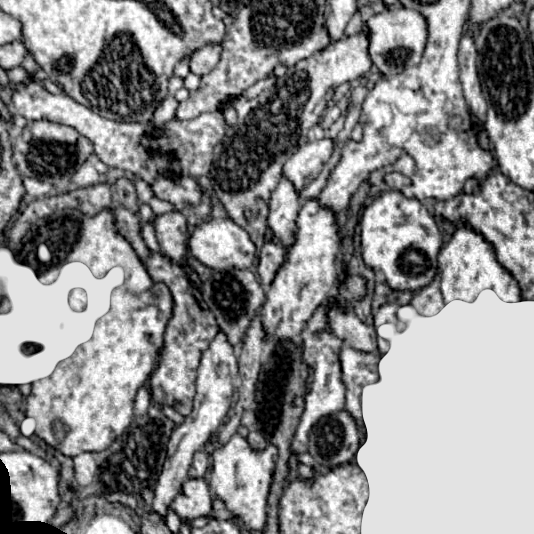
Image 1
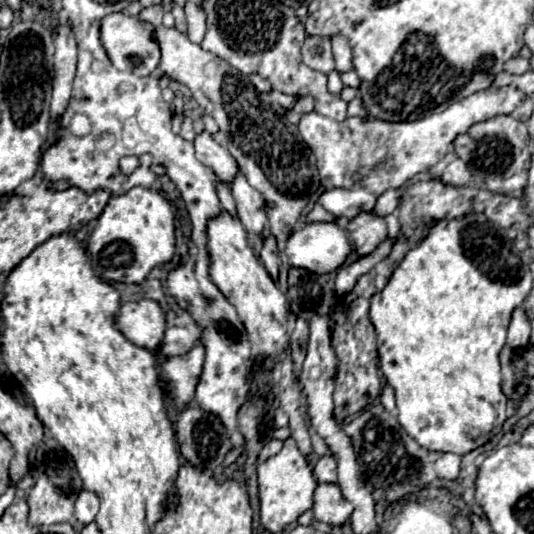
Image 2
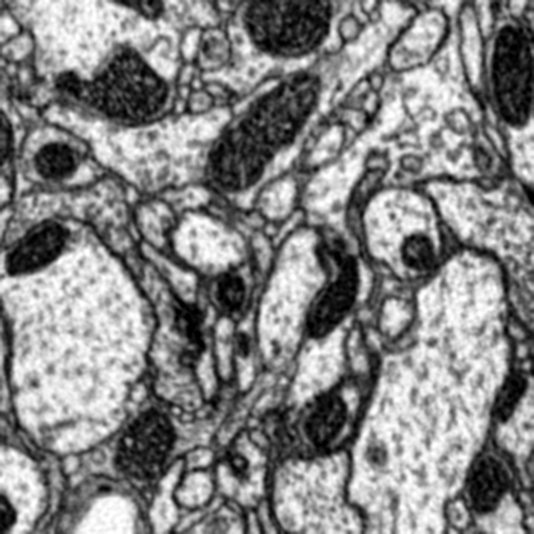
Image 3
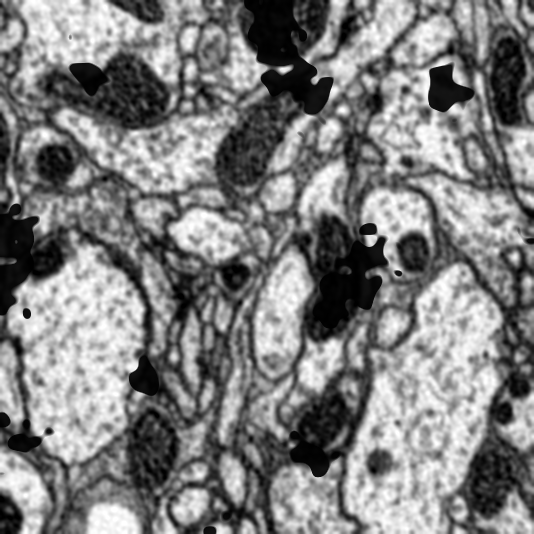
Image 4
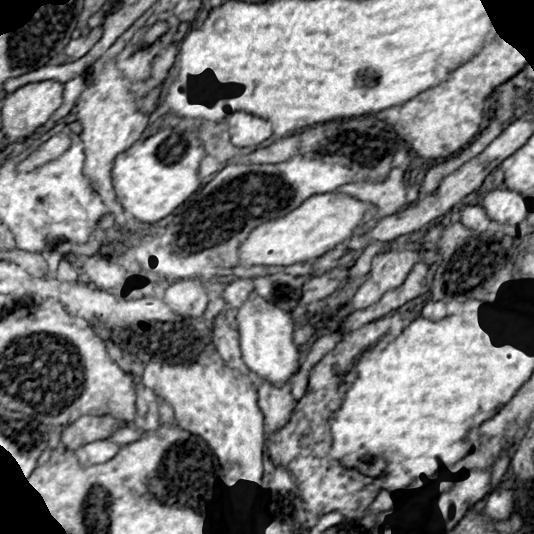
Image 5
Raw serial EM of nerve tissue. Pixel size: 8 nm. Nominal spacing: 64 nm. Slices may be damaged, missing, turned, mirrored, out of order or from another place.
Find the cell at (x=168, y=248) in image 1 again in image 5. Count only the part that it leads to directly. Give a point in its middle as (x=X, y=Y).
(x=275, y=406)

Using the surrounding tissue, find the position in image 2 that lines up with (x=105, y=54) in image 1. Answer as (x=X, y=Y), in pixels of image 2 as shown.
(x=436, y=46)

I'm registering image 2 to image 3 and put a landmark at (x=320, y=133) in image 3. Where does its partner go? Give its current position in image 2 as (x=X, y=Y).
(x=214, y=133)

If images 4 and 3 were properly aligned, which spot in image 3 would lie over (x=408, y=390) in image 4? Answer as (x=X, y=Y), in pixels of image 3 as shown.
(x=409, y=383)

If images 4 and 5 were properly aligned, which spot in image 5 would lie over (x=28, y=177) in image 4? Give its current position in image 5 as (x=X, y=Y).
(x=302, y=523)

